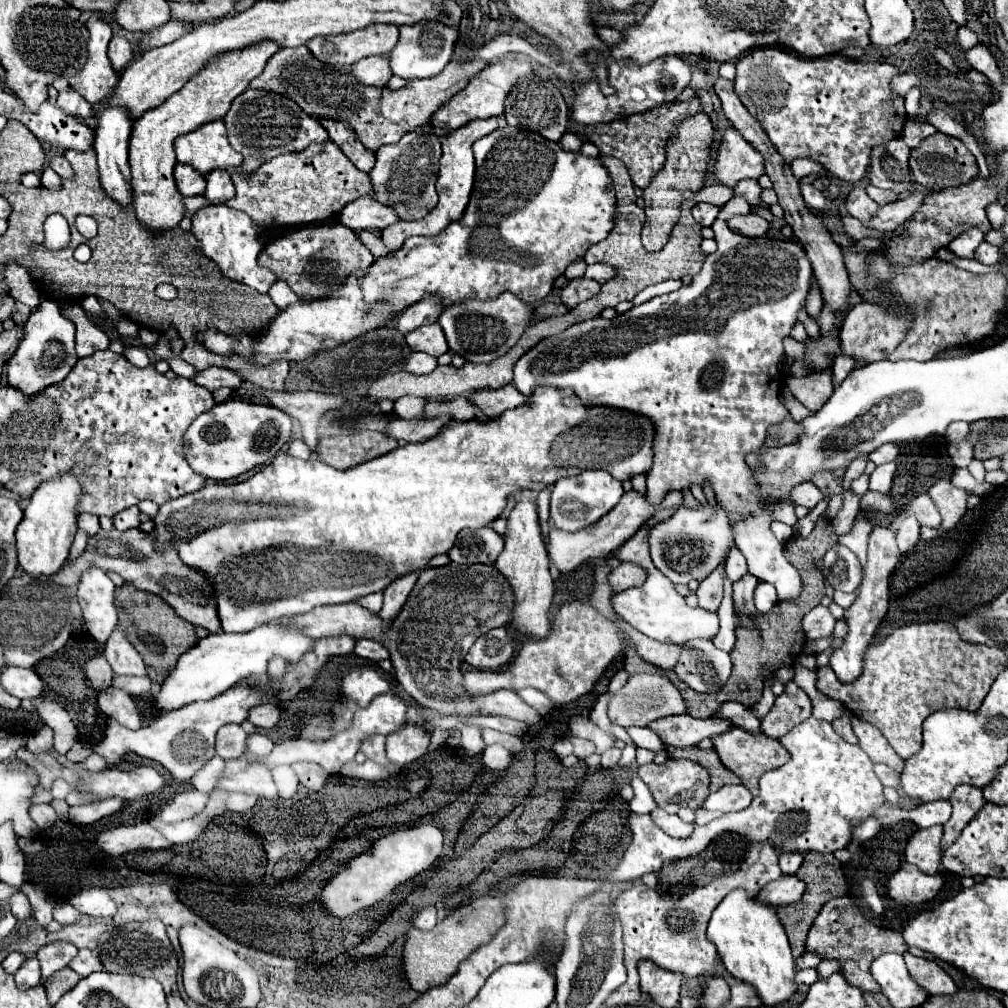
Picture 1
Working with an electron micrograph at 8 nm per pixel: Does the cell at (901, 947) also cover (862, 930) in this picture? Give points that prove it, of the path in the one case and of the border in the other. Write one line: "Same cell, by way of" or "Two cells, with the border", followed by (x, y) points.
Same cell, by way of (880, 940)

